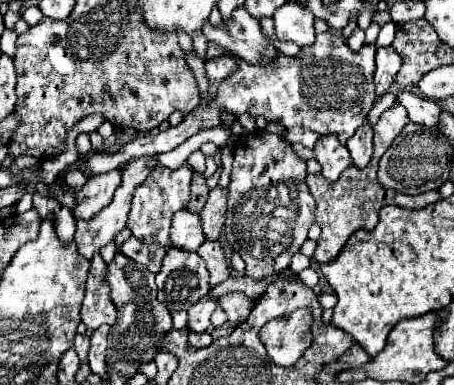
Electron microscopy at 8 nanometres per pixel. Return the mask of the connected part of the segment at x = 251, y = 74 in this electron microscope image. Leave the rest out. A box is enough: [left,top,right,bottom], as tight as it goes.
[80,30,376,174]

